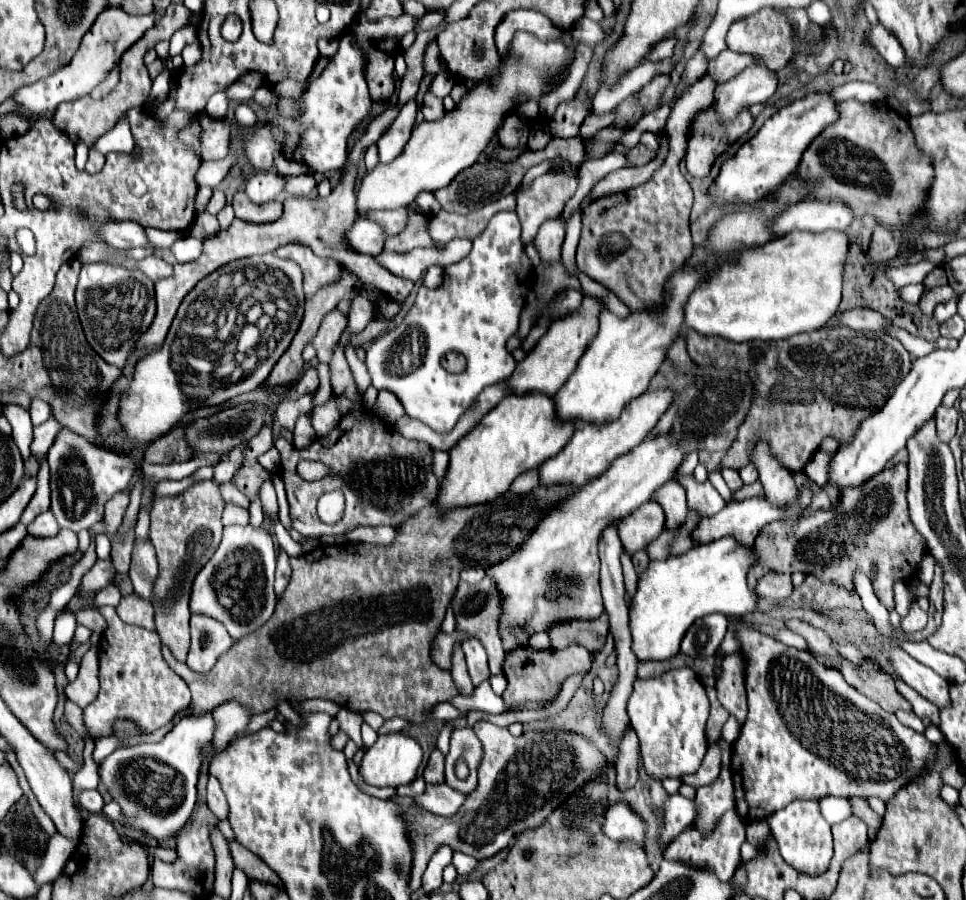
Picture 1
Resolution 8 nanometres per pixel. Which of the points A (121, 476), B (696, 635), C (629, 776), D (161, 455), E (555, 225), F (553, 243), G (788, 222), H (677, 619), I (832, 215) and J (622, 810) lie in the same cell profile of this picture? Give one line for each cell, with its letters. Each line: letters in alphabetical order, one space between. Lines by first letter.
A
B
C
D
E F
G I
H
J

